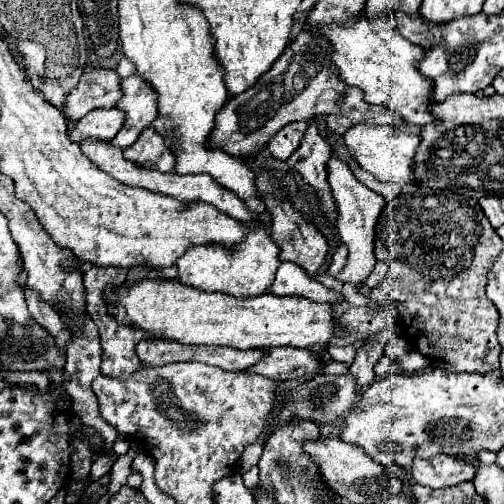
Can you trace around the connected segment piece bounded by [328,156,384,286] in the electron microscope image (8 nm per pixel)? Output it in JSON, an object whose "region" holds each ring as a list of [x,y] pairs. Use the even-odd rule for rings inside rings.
{"region":[[[332,156],[328,160],[328,182],[332,186],[332,196],[334,196],[336,206],[338,206],[338,220],[336,220],[338,236],[350,250],[348,262],[336,278],[342,282],[350,282],[350,284],[358,286],[358,284],[362,284],[366,274],[370,274],[370,270],[374,268],[374,262],[376,262],[374,252],[372,252],[374,250],[374,226],[376,226],[378,214],[382,212],[384,198],[380,194],[372,192],[370,188],[366,188],[364,184],[360,184],[354,178],[354,174],[348,170],[348,166],[344,162],[340,162],[336,156]]]}

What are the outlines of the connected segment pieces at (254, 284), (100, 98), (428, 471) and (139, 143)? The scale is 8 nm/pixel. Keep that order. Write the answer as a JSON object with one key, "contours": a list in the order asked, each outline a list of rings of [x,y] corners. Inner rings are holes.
{"contours":[[[[254,230],[234,250],[220,246],[194,246],[178,262],[178,280],[186,286],[200,288],[204,292],[222,292],[234,298],[254,298],[268,292],[274,282],[274,274],[280,266],[280,248],[272,242],[268,230]]],[[[100,68],[82,74],[78,86],[66,98],[66,114],[70,120],[80,120],[94,108],[110,108],[122,98],[122,78],[116,70]]],[[[448,456],[430,458],[430,460],[416,458],[414,466],[412,466],[412,478],[418,484],[428,486],[428,488],[454,486],[458,482],[472,480],[474,474],[476,474],[476,470],[470,462],[464,462],[458,458],[448,458]]],[[[152,126],[146,128],[130,148],[124,150],[124,156],[136,164],[142,164],[160,172],[170,172],[176,162],[166,140]]]]}

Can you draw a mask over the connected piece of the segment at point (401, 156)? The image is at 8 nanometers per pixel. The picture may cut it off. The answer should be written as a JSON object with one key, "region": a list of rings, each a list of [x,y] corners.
{"region":[[[358,124],[358,126],[352,126],[344,134],[344,142],[346,142],[350,154],[358,160],[358,164],[366,172],[374,174],[378,180],[392,182],[392,184],[400,186],[402,190],[412,190],[414,186],[418,186],[418,180],[414,178],[414,154],[418,150],[420,136],[394,128],[394,126]]]}

